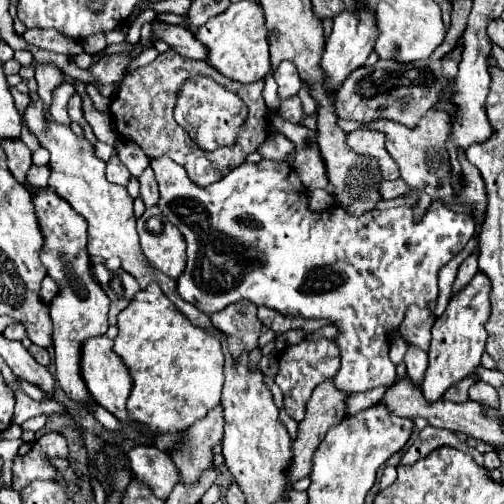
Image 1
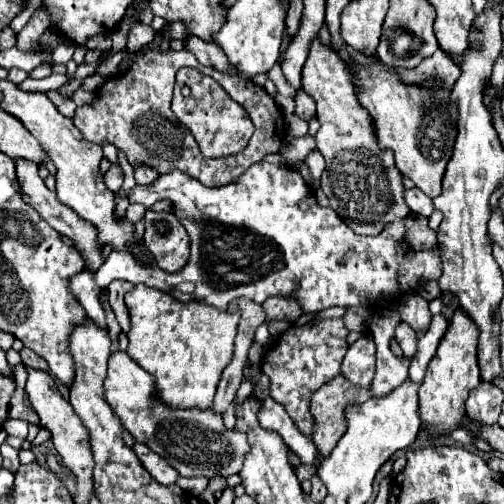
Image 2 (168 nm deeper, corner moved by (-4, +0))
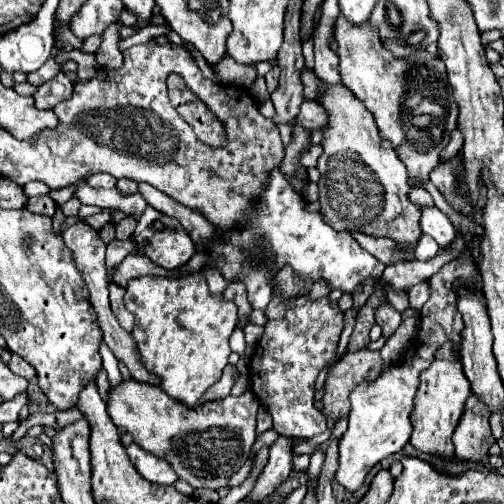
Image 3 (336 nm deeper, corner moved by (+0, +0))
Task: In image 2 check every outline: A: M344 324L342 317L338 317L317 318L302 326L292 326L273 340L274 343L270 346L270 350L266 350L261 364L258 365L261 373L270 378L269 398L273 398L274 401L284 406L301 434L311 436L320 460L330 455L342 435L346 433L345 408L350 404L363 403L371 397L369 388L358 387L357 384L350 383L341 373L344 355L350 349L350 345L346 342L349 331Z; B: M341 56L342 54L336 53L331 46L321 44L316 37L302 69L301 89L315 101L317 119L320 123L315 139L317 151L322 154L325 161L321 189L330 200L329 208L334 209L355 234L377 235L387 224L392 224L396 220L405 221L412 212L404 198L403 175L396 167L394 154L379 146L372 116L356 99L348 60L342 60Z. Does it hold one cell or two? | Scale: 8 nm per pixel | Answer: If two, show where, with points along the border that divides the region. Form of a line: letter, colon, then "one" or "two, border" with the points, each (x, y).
A: two, border (341, 373), (324, 383), (311, 396), (309, 403), (309, 411), (313, 419), (311, 435)
B: one

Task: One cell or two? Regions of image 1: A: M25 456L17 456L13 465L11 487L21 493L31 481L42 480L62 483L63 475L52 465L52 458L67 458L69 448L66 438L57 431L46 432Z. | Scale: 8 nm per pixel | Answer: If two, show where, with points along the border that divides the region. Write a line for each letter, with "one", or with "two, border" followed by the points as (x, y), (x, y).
A: one

